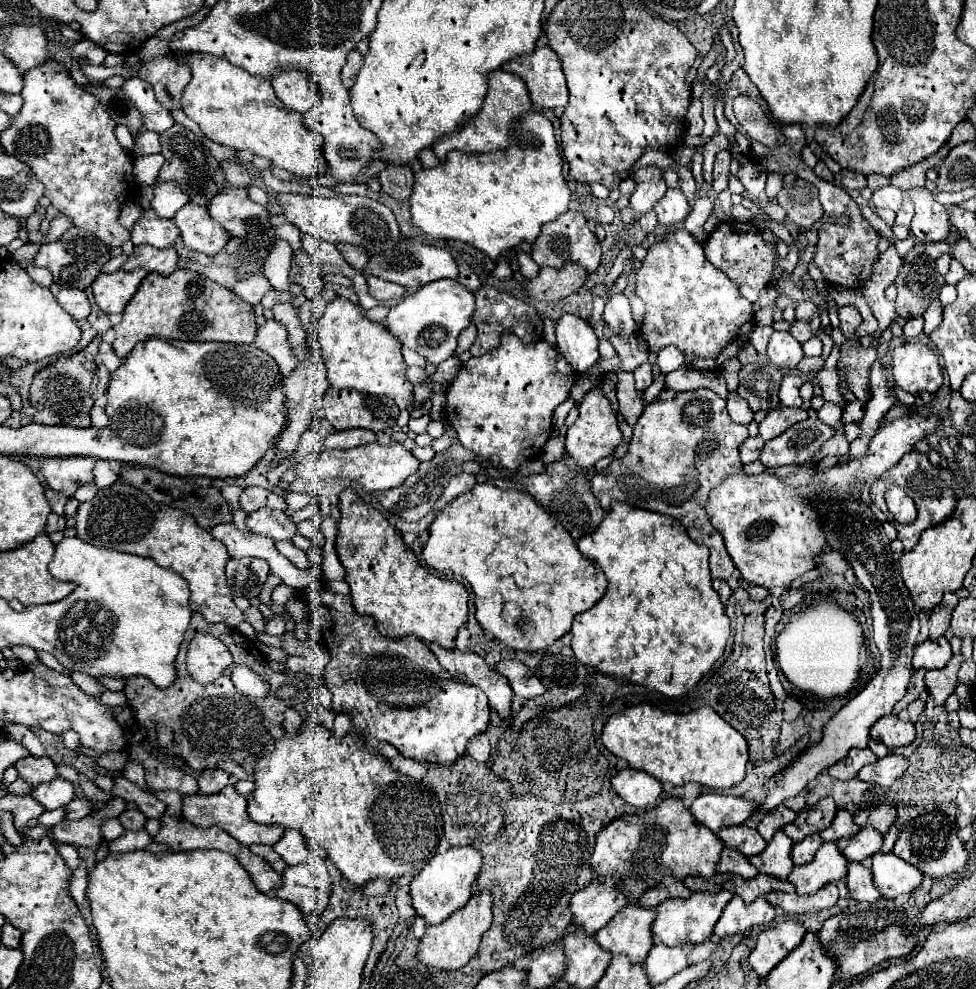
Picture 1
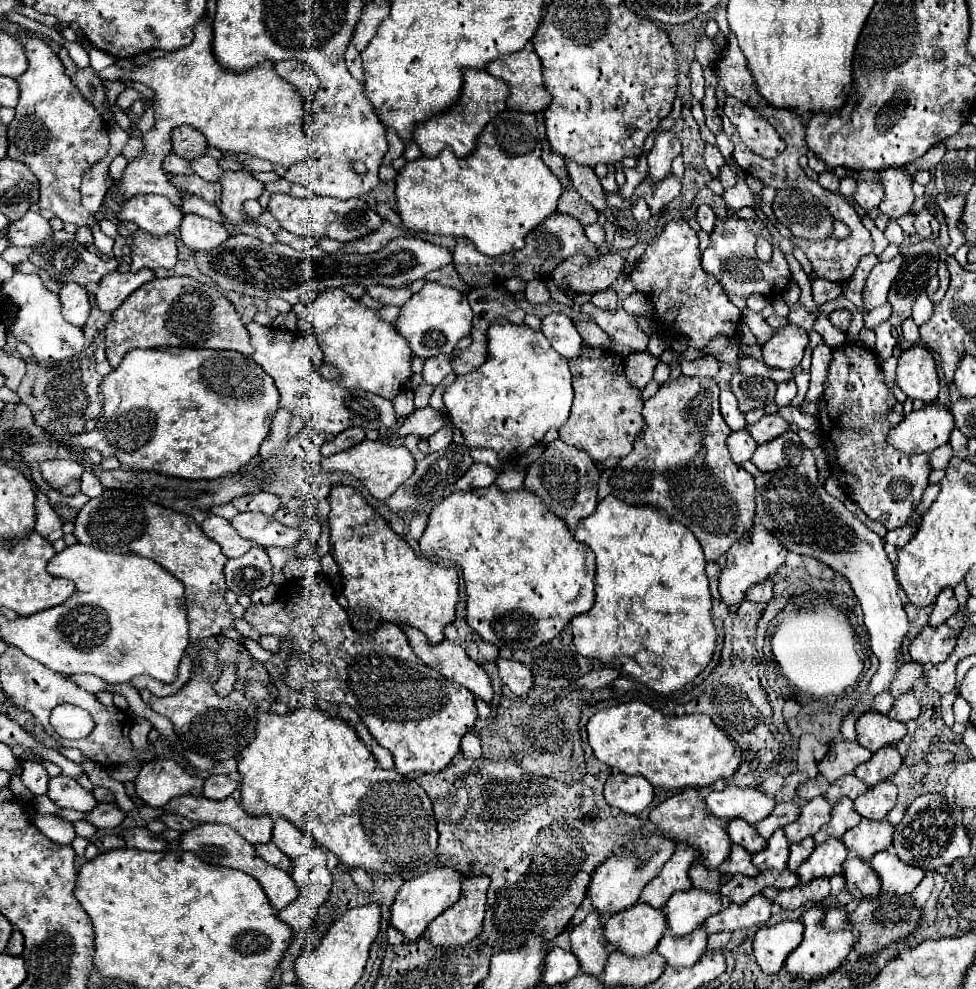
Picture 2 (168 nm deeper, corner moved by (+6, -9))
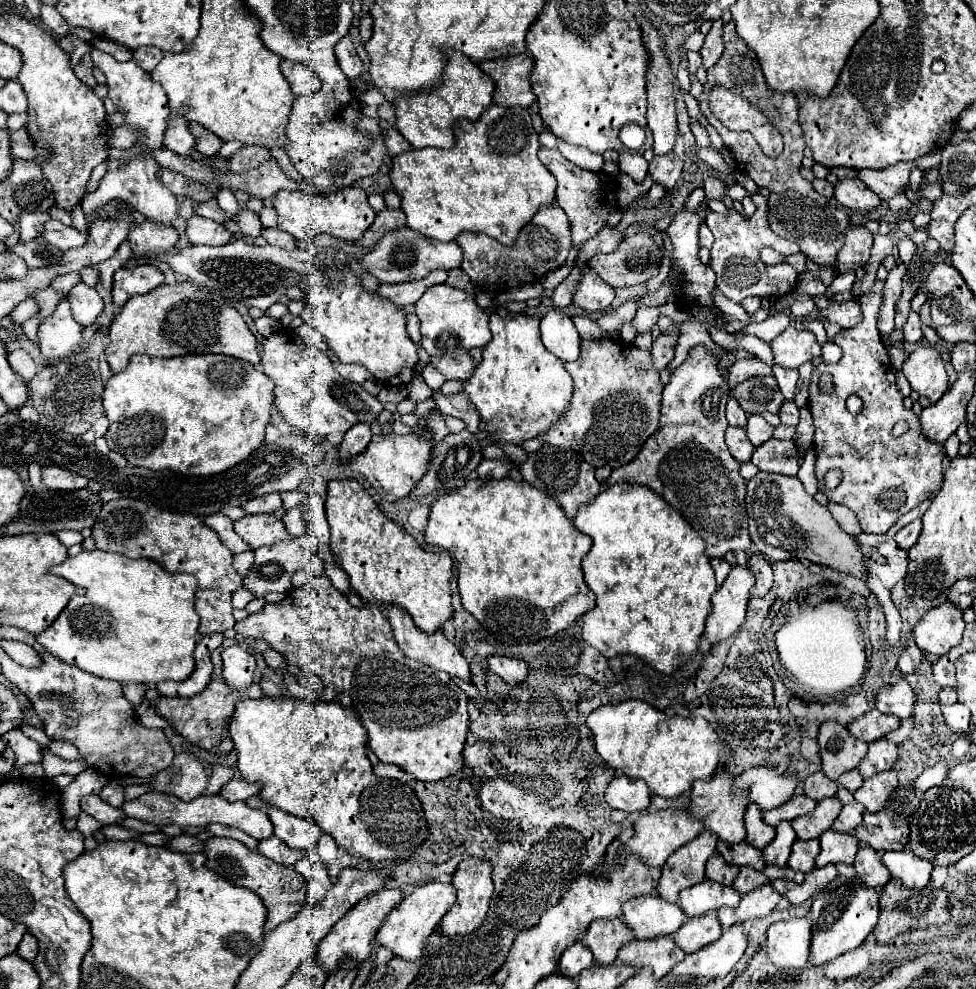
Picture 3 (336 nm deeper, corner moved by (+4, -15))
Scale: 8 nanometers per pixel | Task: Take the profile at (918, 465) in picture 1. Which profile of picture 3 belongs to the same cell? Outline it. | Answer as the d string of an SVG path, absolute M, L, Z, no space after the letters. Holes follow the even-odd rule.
M876 280L872 290L860 296L858 302L864 320L858 326L834 336L834 344L842 348L842 358L836 364L820 364L814 368L808 400L816 428L814 450L818 488L830 502L848 506L858 516L862 532L868 534L886 534L902 514L936 494L942 486L944 460L944 446L922 436L918 416L904 408L902 394L894 384L894 368L876 328L878 312L884 300L884 286L886 282ZM826 372L832 374L834 392L824 392L820 386L820 374ZM850 394L862 398L862 412L850 414L846 410L846 398ZM900 420L908 422L908 432L896 438L892 428ZM832 468L842 470L842 482L838 488L828 490L824 474Z

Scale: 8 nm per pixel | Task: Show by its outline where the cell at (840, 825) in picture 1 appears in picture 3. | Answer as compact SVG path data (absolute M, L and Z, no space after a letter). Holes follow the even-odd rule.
M840 788L838 792L838 798L842 802L842 812L840 816L836 818L836 822L832 824L832 830L836 832L852 832L854 828L858 828L862 824L862 814L864 814L864 806L858 804L854 800L854 796L846 790L846 788Z

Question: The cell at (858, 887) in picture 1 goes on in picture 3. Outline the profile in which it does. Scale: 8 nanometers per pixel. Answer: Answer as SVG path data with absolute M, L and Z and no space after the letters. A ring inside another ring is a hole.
M860 848L854 860L854 870L860 882L868 888L882 888L890 876L884 864L880 864L880 854L872 852L872 848Z

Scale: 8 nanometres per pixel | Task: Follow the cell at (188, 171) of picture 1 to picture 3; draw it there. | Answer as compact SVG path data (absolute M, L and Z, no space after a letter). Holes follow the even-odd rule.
M190 124L190 132L196 140L200 140L200 154L204 156L214 156L222 142L218 140L218 136L212 136L212 132L208 132L206 128L200 128L200 124Z

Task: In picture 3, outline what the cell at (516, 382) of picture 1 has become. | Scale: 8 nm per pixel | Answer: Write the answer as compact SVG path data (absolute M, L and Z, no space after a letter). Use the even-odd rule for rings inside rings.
M492 314L490 330L492 330L492 340L484 346L482 362L474 370L472 378L464 380L464 392L468 394L470 402L476 406L480 422L484 424L484 430L490 434L492 444L522 446L522 442L538 438L544 432L550 432L560 422L572 398L572 388L574 388L572 376L564 370L564 362L544 348L538 330L538 318L532 316L500 318L498 314Z

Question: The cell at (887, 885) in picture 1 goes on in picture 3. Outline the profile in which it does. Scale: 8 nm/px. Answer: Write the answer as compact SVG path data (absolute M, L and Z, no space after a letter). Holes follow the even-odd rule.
M884 852L882 864L890 870L892 878L898 878L910 890L922 890L928 884L932 872L932 864L912 856L912 852Z

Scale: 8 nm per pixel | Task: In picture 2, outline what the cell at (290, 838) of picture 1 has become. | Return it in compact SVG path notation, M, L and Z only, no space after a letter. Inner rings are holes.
M278 816L274 820L274 830L272 830L272 842L292 860L296 862L302 854L306 854L310 848L316 848L314 836L302 834L298 826L288 822L286 818Z

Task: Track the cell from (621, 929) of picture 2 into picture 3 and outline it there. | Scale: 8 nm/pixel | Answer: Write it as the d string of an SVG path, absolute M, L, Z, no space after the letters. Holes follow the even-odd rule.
M650 894L628 900L622 906L622 920L632 928L636 940L652 940L674 934L684 922L684 912L676 904L666 904L666 900Z

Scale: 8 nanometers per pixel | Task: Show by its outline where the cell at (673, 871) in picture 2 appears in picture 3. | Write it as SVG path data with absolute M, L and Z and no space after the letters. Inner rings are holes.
M702 832L696 840L678 848L662 866L662 876L656 886L658 896L674 904L680 890L700 884L704 880L704 864L716 852L716 842L716 836L706 836L706 832Z

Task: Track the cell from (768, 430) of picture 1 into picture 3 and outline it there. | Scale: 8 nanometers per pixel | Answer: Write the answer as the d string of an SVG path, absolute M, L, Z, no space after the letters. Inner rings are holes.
M752 414L748 416L748 440L754 444L754 446L760 446L764 444L766 440L772 438L772 432L774 432L774 426L770 426L760 414Z

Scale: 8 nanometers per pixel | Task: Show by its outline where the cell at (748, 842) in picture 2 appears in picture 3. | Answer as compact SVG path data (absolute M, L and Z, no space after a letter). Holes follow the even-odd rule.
M748 808L744 814L744 824L746 824L746 842L752 844L758 850L764 850L772 840L774 840L774 830L768 828L762 820L760 808Z

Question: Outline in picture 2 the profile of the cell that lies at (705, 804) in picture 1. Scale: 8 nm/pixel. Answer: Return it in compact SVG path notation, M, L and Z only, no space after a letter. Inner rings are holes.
M726 786L722 792L710 792L706 804L710 812L722 820L734 820L740 816L746 822L756 824L774 810L776 800L756 786Z

